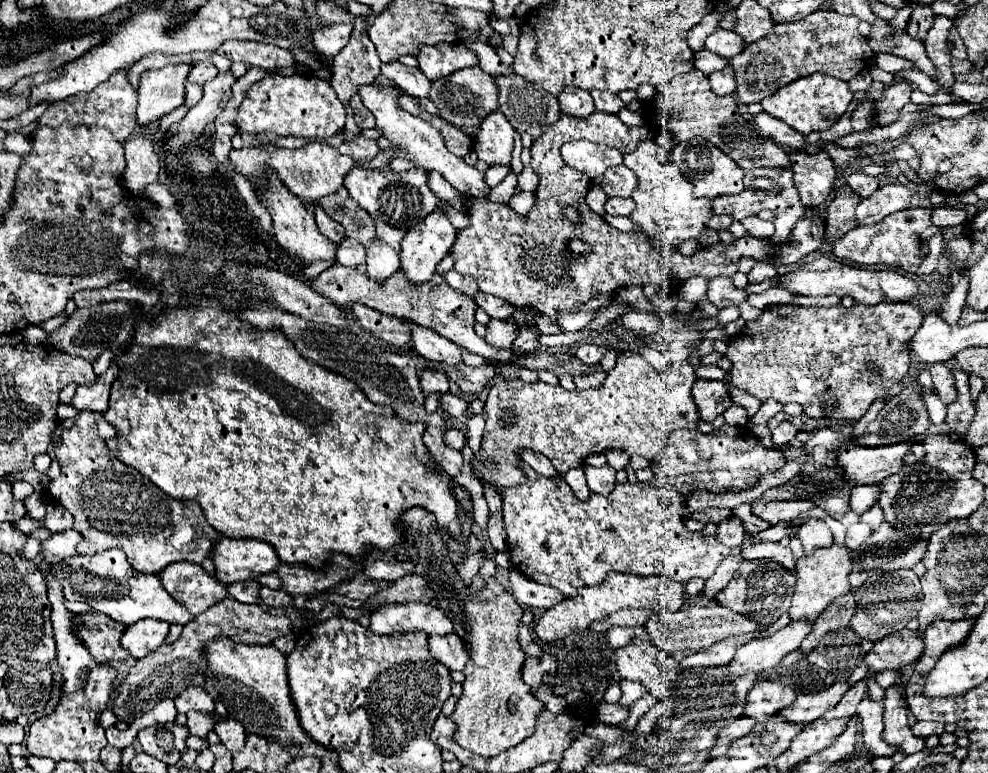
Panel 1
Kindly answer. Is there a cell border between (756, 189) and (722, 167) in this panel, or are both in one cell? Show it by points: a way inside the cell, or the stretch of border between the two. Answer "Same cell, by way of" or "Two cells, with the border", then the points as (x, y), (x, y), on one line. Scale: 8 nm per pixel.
Two cells, with the border (712, 199), (723, 195), (740, 194), (740, 192), (742, 192), (742, 190), (744, 190), (745, 188), (745, 184), (743, 181), (745, 171)

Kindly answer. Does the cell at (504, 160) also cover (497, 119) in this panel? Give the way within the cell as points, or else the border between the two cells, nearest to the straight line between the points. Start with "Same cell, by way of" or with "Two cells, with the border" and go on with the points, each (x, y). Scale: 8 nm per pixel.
Same cell, by way of (506, 140)

